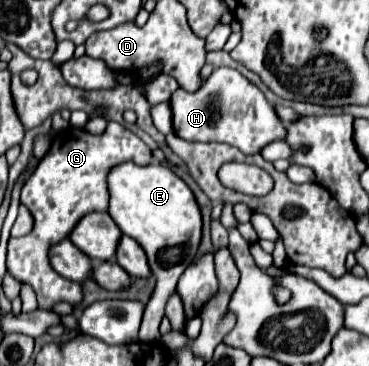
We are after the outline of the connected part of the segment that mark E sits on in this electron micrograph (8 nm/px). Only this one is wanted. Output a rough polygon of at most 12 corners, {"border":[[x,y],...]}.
{"border":[[162,164],[110,174],[118,228],[148,256],[156,290],[140,342],[202,240],[192,190]]}

